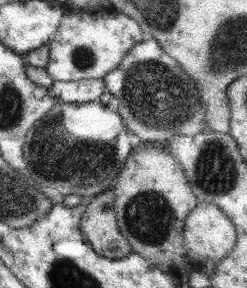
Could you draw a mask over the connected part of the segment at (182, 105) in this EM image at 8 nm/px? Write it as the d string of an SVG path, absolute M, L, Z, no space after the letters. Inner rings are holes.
M156 39L135 44L124 61L103 79L105 91L118 98L118 115L124 127L141 142L167 145L180 136L196 136L208 128L206 107L200 102L200 92L194 80L180 68Z

